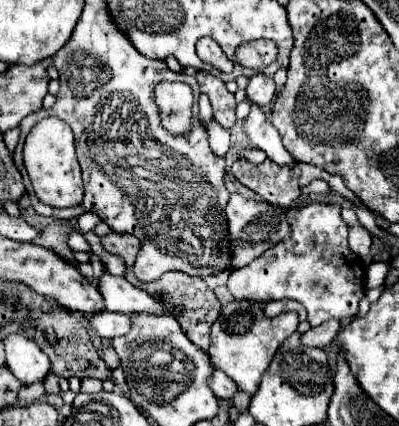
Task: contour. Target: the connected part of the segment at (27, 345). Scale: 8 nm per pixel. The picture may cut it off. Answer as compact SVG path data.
M24 332L8 334L4 338L4 350L6 350L6 366L18 380L22 380L22 384L42 382L50 372L48 356Z

